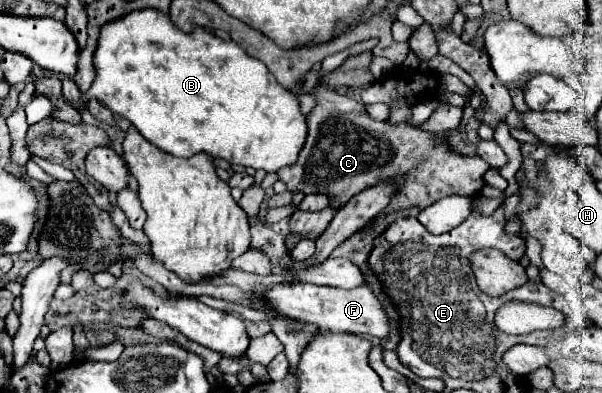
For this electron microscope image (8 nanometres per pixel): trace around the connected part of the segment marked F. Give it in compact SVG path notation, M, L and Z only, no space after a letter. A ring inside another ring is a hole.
M296 282L296 284L274 286L272 290L264 292L262 296L280 314L294 318L294 320L318 324L318 328L322 332L326 332L326 330L330 330L330 332L352 332L352 334L372 336L372 338L378 338L378 340L382 340L390 334L390 318L384 310L384 304L378 300L378 296L368 286L354 288L354 290L342 290L342 288Z

